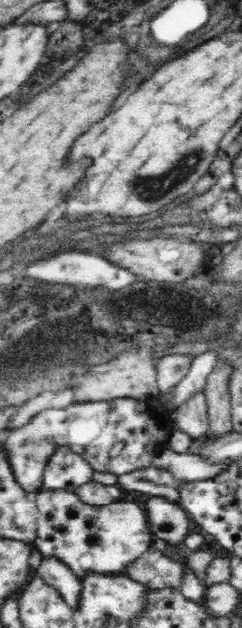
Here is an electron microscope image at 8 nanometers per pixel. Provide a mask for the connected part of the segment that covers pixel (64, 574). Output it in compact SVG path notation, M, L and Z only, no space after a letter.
M43 558L39 570L43 572L43 579L47 584L53 585L65 602L75 612L80 605L83 583L66 565L52 559Z

